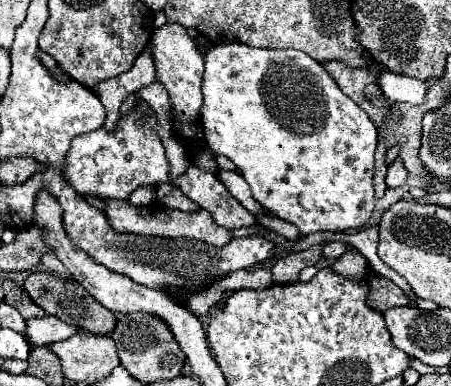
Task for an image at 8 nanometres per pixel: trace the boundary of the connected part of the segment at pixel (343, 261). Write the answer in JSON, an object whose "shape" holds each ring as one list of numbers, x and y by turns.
{"shape":[[348,246,350,250,346,250,344,256,340,256,333,265,330,266,332,270,344,276,360,276,360,278,366,278,366,266,368,266,368,260,354,248,354,246]]}

